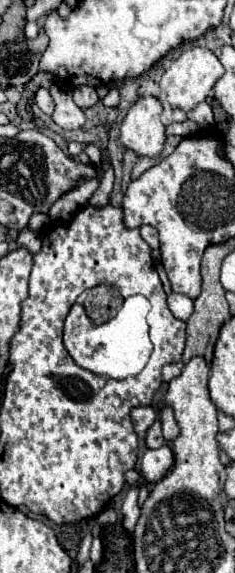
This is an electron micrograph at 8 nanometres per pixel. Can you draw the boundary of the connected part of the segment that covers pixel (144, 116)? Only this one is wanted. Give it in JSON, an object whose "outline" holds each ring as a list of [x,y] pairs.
{"outline":[[[139,97],[121,123],[121,143],[137,155],[159,155],[165,143],[161,113],[163,107],[157,97]]]}

